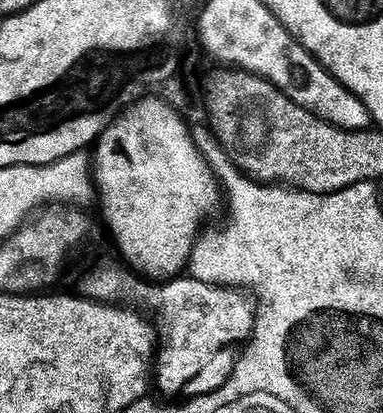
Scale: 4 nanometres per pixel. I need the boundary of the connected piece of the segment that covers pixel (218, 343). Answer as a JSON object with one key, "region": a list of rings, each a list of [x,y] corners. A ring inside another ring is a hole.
{"region":[[[175,277],[163,282],[155,293],[154,299],[162,306],[162,321],[166,325],[166,340],[161,340],[160,354],[156,359],[156,387],[166,395],[178,395],[225,347],[233,343],[241,344],[249,340],[254,333],[256,307],[250,304],[249,294],[238,289],[220,287],[189,277]]]}

